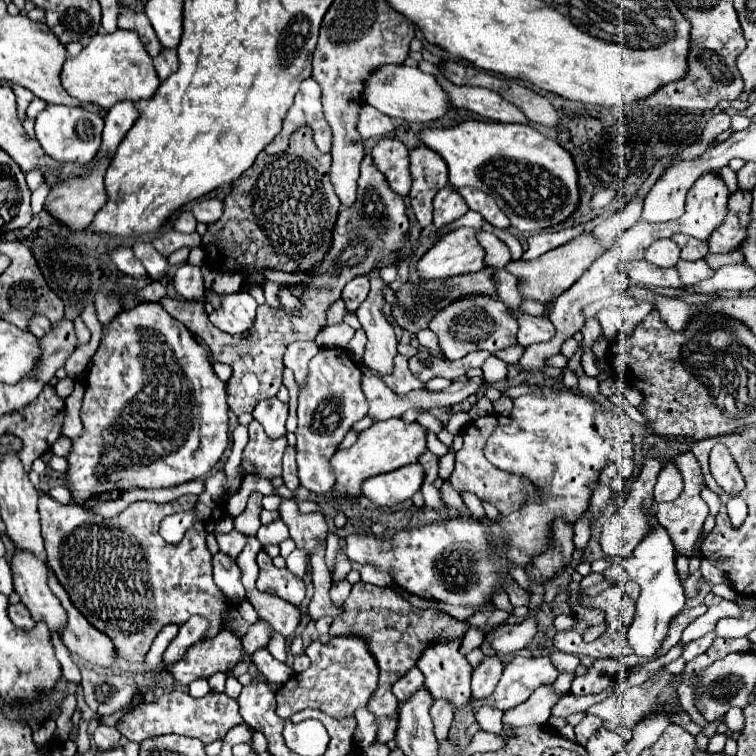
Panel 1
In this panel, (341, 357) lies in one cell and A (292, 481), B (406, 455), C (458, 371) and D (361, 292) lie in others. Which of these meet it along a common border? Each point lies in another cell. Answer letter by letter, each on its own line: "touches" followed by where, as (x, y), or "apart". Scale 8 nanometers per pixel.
A: touches (297, 466)
B: touches (333, 470)
C: apart
D: apart

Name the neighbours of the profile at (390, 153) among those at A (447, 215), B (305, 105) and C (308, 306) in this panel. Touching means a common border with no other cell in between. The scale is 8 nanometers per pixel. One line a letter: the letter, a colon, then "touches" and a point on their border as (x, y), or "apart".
A: apart
B: apart
C: touches (384, 176)

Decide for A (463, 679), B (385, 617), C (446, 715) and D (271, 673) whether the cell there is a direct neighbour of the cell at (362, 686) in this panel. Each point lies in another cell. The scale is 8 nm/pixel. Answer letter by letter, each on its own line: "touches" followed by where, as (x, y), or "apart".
A: apart
B: touches (370, 652)
C: apart
D: touches (288, 681)

